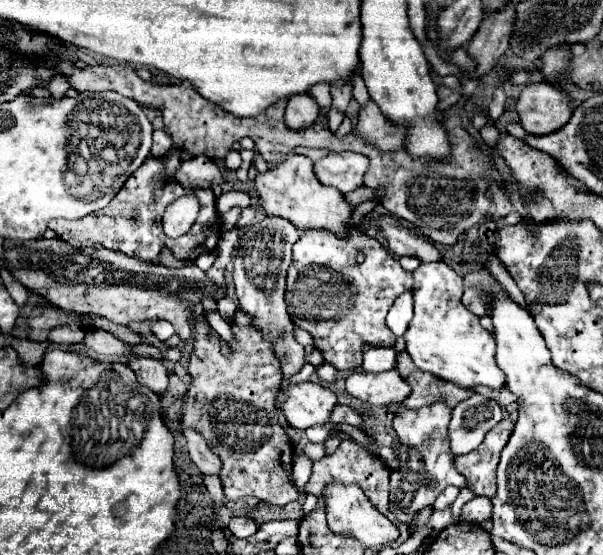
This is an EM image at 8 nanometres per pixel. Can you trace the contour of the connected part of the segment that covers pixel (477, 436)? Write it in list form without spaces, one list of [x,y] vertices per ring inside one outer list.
[[[474,394],[468,400],[460,402],[452,412],[452,420],[448,424],[448,440],[450,450],[458,454],[466,454],[474,450],[486,436],[490,428],[494,428],[502,420],[502,408],[496,400]]]

